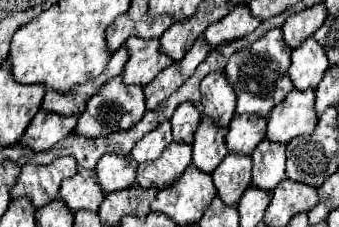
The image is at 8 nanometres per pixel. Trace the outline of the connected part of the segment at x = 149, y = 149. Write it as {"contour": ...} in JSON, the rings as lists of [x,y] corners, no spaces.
{"contour":[[[169,120],[161,122],[155,130],[151,130],[149,134],[145,134],[145,138],[141,138],[133,150],[131,150],[131,158],[137,162],[137,164],[143,164],[143,162],[149,162],[149,160],[157,160],[163,150],[167,148],[167,144],[171,142],[171,124]]]}

